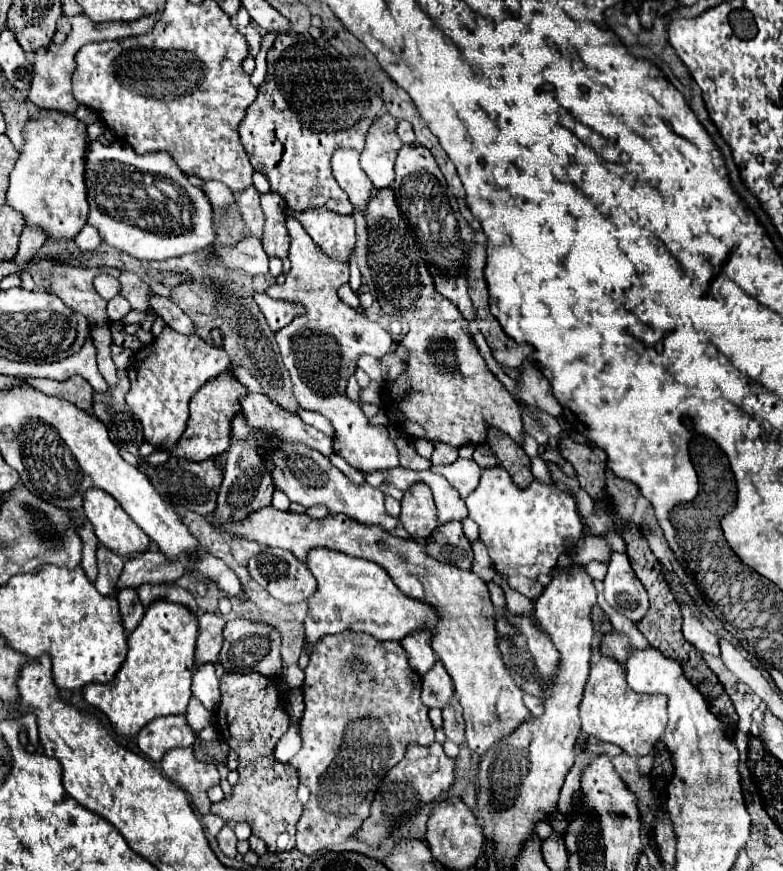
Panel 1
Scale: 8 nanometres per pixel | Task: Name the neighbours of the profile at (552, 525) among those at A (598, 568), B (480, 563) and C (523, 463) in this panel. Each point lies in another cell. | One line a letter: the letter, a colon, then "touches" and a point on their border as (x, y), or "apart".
A: apart
B: touches (489, 555)
C: touches (512, 479)

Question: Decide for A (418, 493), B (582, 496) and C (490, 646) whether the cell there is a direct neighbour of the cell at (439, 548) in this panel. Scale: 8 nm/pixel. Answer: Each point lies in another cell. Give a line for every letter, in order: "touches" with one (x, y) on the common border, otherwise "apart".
A: touches (430, 533)
B: apart
C: touches (442, 561)

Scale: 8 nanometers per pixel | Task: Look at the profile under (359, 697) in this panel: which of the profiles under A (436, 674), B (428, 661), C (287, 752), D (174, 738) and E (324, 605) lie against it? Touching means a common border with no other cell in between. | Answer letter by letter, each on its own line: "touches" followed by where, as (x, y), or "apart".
A: touches (420, 695)
B: touches (408, 661)
C: touches (301, 743)
D: apart
E: touches (353, 631)

